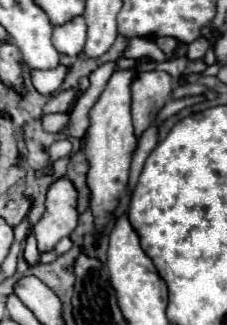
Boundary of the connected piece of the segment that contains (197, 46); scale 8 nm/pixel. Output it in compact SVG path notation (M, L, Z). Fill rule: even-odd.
M199 37L191 45L187 45L187 57L189 59L201 59L201 57L205 57L207 47L209 47L209 41L205 37Z

